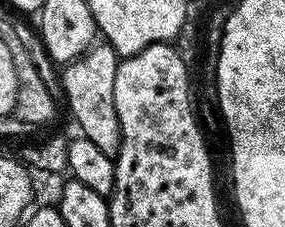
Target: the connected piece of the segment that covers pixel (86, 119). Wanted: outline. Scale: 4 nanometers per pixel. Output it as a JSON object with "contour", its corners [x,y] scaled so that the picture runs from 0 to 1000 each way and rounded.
{"contour":[[[337,185],[270,260],[214,300],[221,423],[235,436],[235,476],[277,559],[274,577],[386,692],[400,692],[425,643],[425,537],[411,537],[411,467],[396,454],[396,357],[411,344],[421,260],[389,194]]]}

